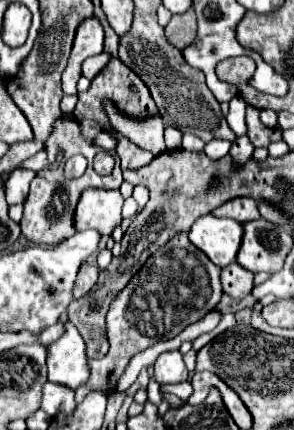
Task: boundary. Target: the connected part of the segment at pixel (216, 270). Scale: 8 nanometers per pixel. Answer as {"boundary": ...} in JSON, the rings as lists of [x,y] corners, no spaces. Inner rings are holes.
{"boundary":[[[188,232],[176,234],[160,250],[156,250],[148,262],[132,276],[128,286],[116,294],[112,306],[106,314],[106,334],[110,340],[110,350],[102,360],[92,360],[92,376],[88,384],[75,390],[75,401],[80,403],[93,390],[101,391],[108,398],[116,394],[120,376],[124,374],[128,362],[152,344],[174,338],[186,326],[202,320],[208,312],[216,310],[222,298],[220,266],[210,262],[210,258],[200,252],[188,240]]]}

